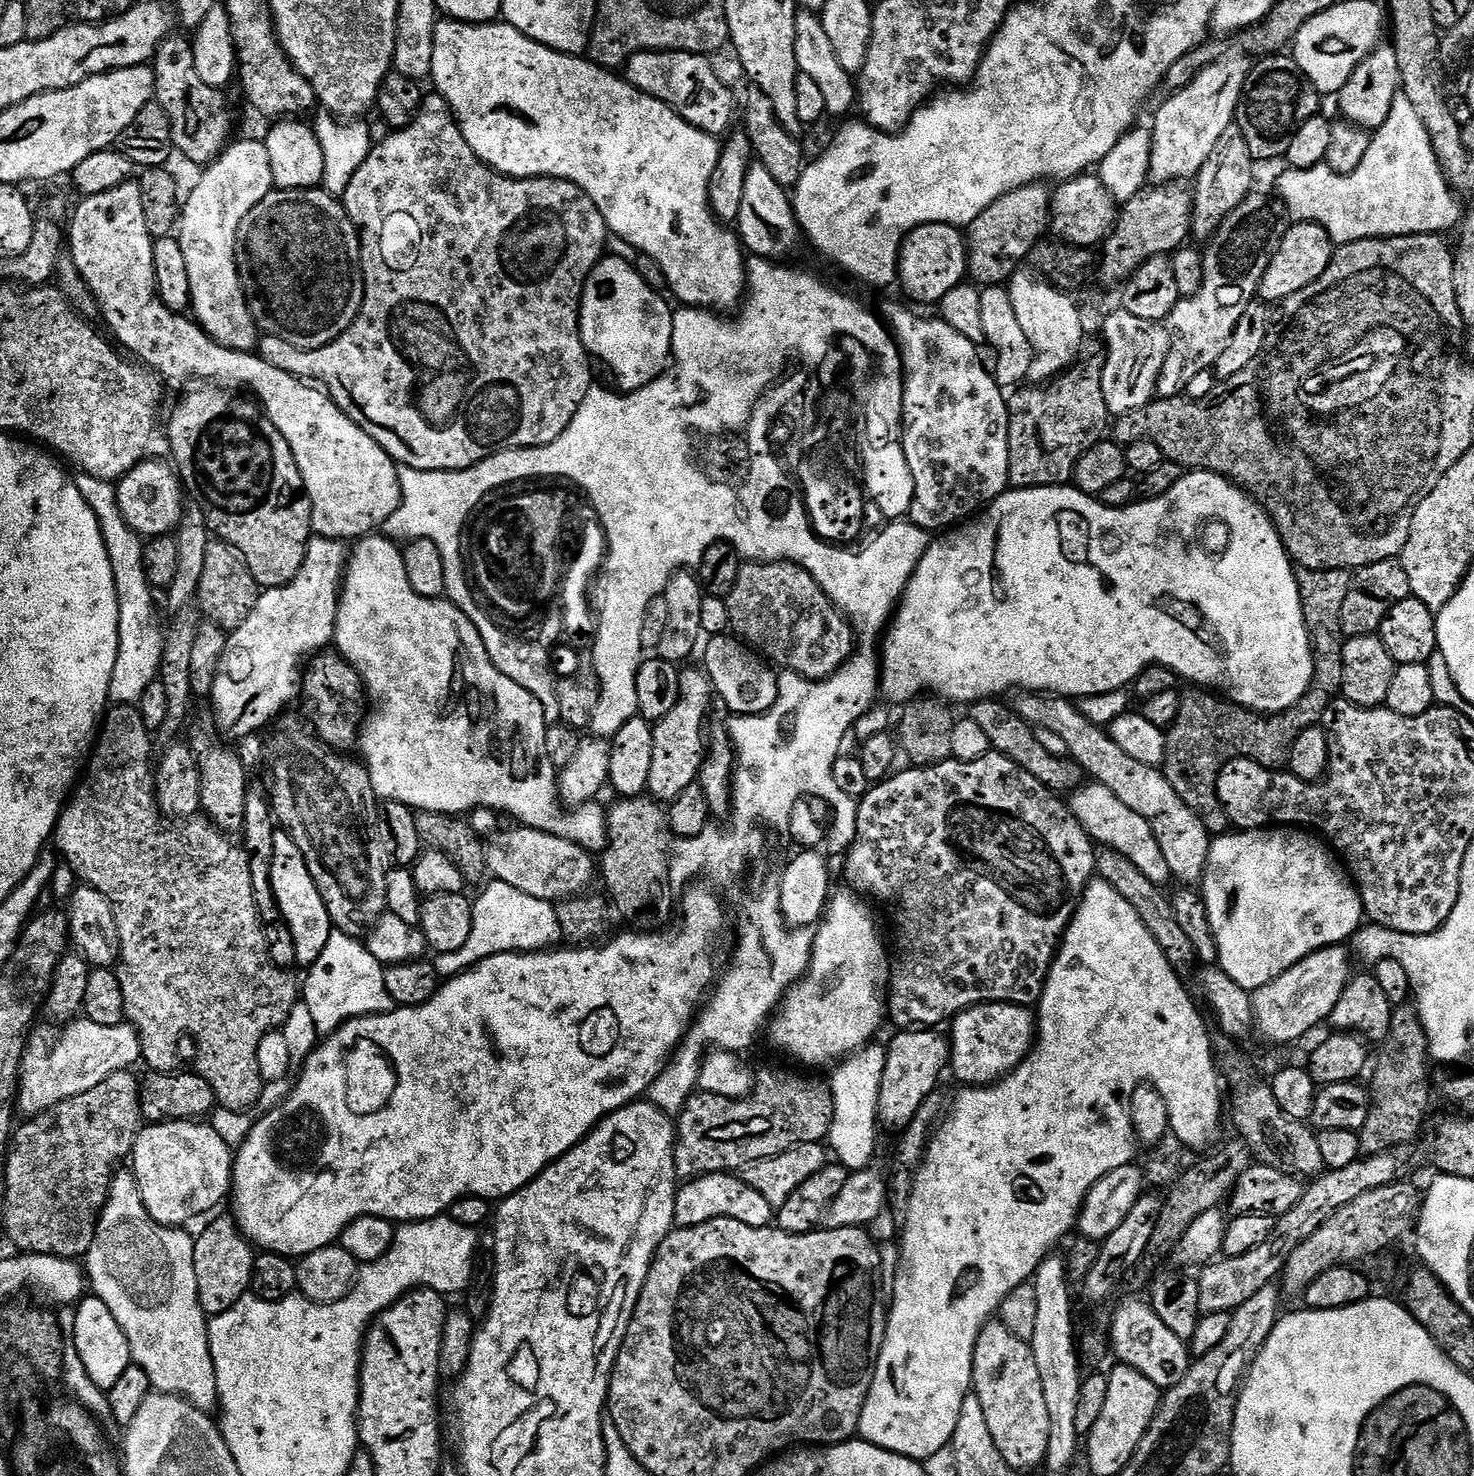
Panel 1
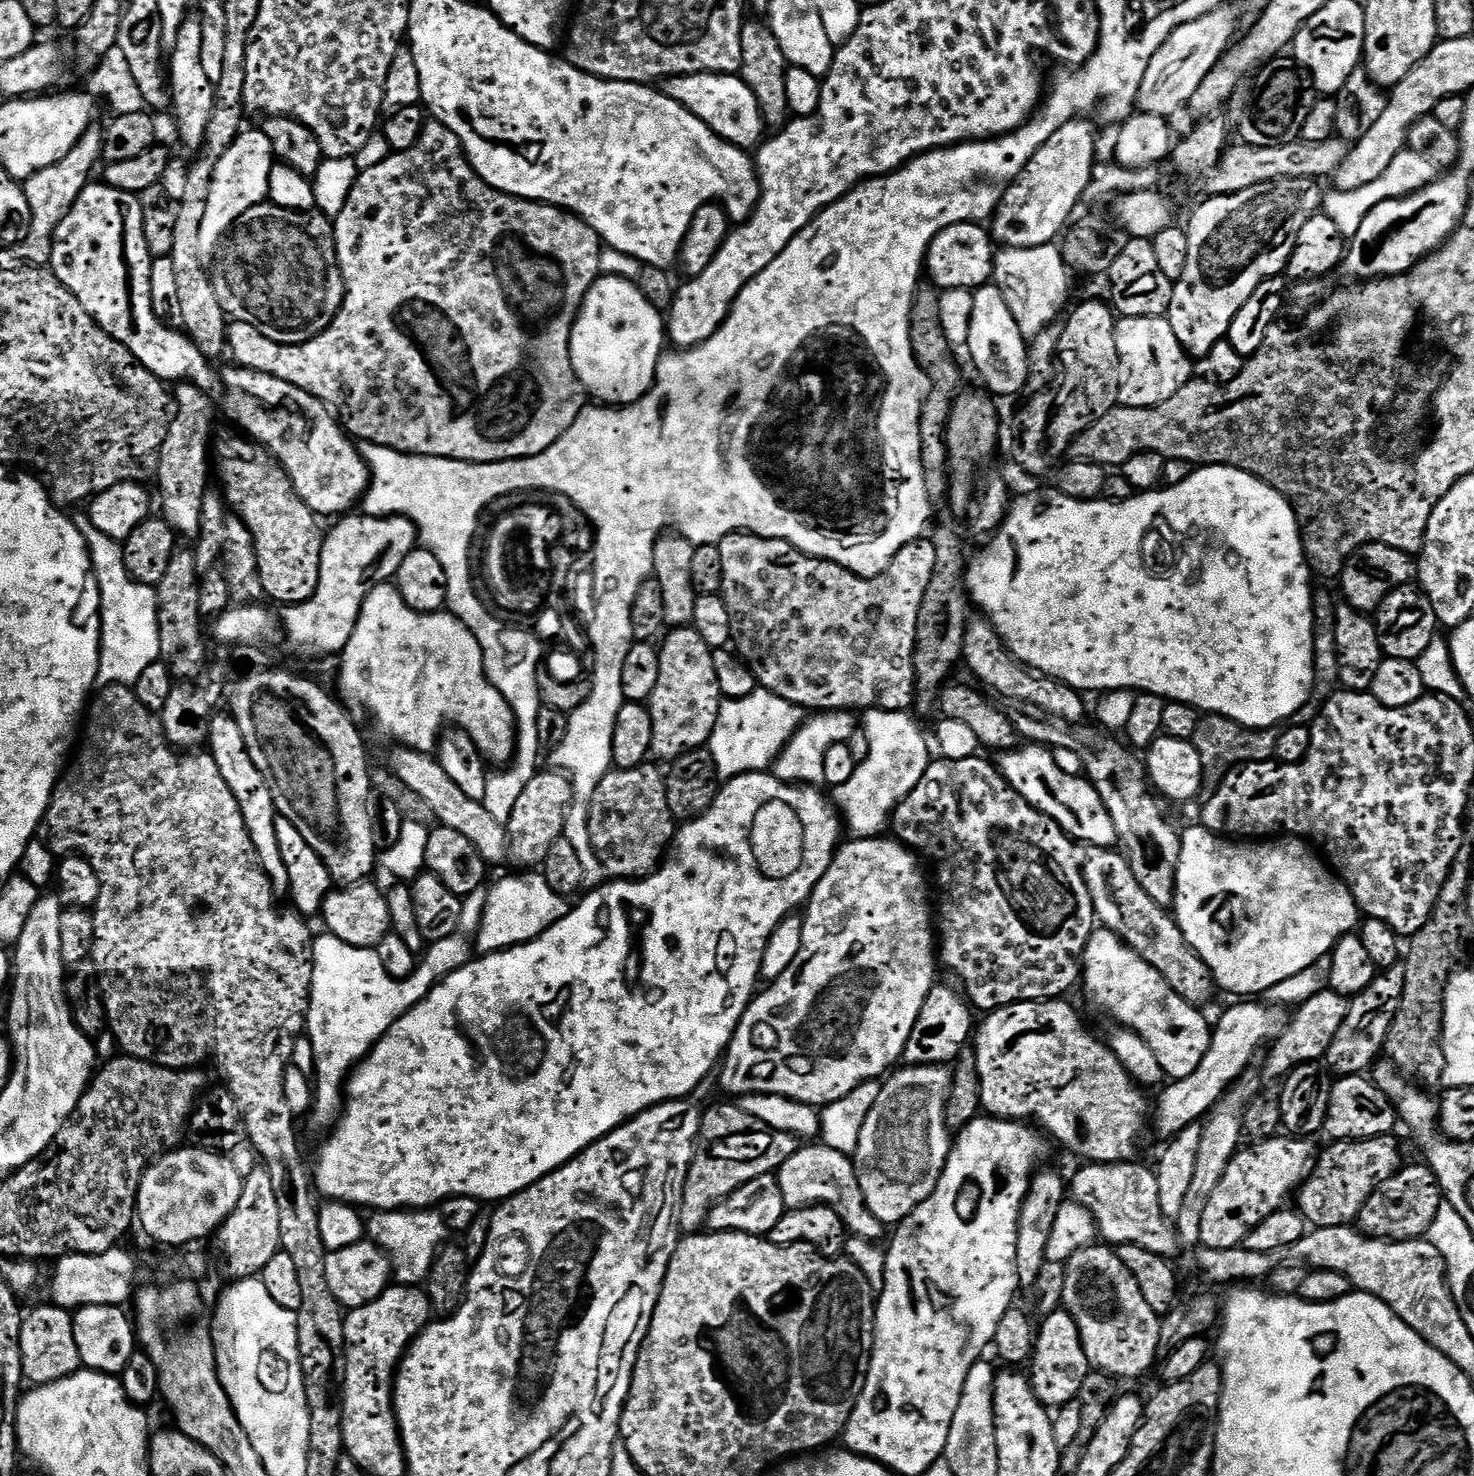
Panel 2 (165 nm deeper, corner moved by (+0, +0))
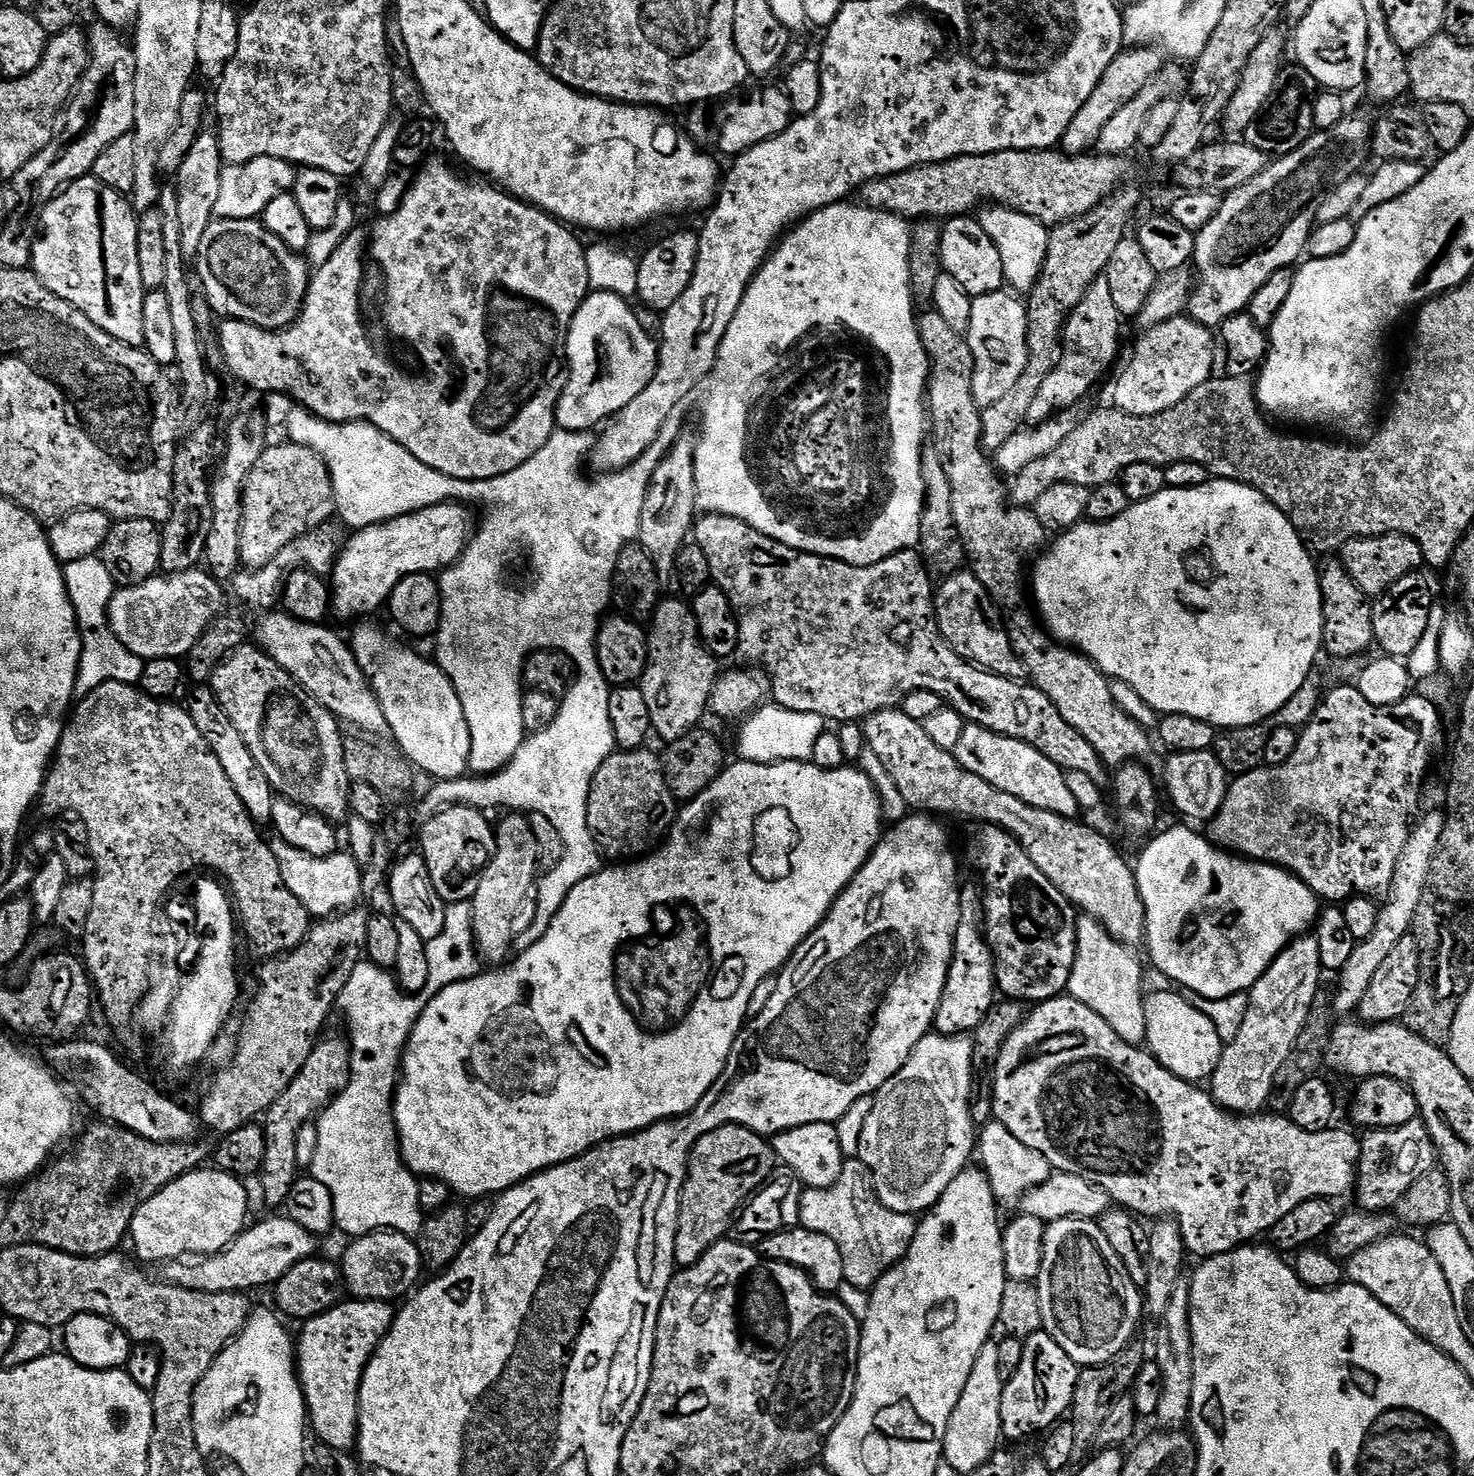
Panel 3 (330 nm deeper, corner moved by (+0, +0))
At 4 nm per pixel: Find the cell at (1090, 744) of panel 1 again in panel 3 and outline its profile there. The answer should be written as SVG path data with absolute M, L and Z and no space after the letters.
M961 570L941 579L935 589L934 599L936 625L940 628L942 638L966 663L996 676L1018 681L1025 679L1024 663L1018 654L1014 654L1014 646L1010 646L1005 617L1000 617L1001 609L971 570Z

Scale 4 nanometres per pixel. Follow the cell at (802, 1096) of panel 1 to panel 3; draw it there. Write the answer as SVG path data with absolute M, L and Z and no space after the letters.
M727 1124L718 1130L710 1130L710 1134L697 1142L688 1157L688 1177L680 1191L674 1246L674 1258L680 1268L697 1264L710 1246L729 1235L734 1217L744 1201L767 1180L777 1164L771 1143L740 1124Z

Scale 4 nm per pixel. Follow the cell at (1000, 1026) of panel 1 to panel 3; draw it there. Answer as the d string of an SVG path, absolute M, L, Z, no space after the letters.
M1055 996L1052 1000L1042 1000L1035 1005L1036 1008L1027 1013L1024 1021L1015 1028L1006 1038L1002 1050L996 1059L996 1071L992 1073L992 1114L995 1123L1006 1126L1018 1142L1023 1142L1025 1146L1030 1146L1030 1150L1038 1150L1051 1162L1053 1169L1057 1172L1069 1172L1075 1176L1086 1178L1098 1186L1102 1186L1108 1191L1109 1197L1119 1207L1144 1218L1148 1212L1148 1176L1160 1176L1160 1185L1152 1192L1152 1212L1153 1217L1168 1218L1175 1220L1180 1227L1180 1233L1184 1239L1185 1249L1192 1252L1199 1258L1209 1256L1221 1256L1227 1252L1233 1252L1235 1248L1247 1245L1255 1236L1271 1233L1272 1227L1294 1206L1302 1206L1302 1202L1307 1200L1323 1200L1325 1198L1337 1198L1353 1191L1356 1177L1358 1175L1358 1165L1360 1162L1360 1140L1355 1131L1347 1132L1344 1128L1331 1126L1324 1132L1310 1133L1300 1129L1294 1121L1284 1114L1237 1114L1227 1112L1220 1107L1203 1087L1197 1086L1191 1080L1178 1078L1170 1070L1166 1070L1151 1052L1143 1047L1122 1042L1114 1030L1110 1030L1110 1025L1090 1006L1082 1006L1073 996Z

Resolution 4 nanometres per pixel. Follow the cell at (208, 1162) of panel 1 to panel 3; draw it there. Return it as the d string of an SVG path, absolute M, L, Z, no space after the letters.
M201 1166L159 1188L147 1199L132 1215L130 1244L132 1240L141 1261L171 1262L212 1256L232 1245L246 1227L244 1219L248 1216L250 1193L245 1190L241 1177L212 1166Z

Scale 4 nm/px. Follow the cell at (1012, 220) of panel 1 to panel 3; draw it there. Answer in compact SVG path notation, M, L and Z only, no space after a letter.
M1132 46L1121 51L1114 62L1110 62L1106 74L1102 74L1102 80L1094 86L1094 94L1090 94L1078 114L1074 114L1074 120L1064 134L1062 148L1069 157L1097 147L1106 122L1110 122L1110 118L1114 118L1114 114L1118 114L1118 110L1122 110L1122 106L1126 106L1126 102L1130 102L1130 98L1134 98L1138 90L1142 90L1142 86L1151 82L1153 76L1164 67L1166 60L1160 57L1160 52L1161 49L1156 46Z

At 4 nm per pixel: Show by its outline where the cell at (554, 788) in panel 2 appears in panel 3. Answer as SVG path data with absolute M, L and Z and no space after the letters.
M527 815L505 816L508 817L501 824L495 825L496 849L470 901L476 951L492 966L503 965L513 955L516 940L530 930L530 922L534 922L534 914L538 910L538 838L534 838L532 821Z

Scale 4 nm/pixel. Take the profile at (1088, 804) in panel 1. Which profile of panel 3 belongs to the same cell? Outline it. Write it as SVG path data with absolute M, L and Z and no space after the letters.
M965 723L954 755L970 774L978 774L978 778L990 782L990 786L998 786L998 790L1006 790L1006 794L1014 794L1014 798L1022 798L1022 802L1038 810L1050 810L1069 818L1081 815L1073 792L1066 787L1065 769L1050 762L1046 754L1038 754L1038 750L1026 742L991 732L977 724Z

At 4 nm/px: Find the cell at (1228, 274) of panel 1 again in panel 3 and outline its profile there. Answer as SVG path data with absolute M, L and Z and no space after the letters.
M1345 115L1338 126L1325 132L1313 131L1308 141L1298 146L1298 150L1285 152L1273 159L1262 170L1262 174L1258 174L1258 178L1250 178L1246 186L1238 186L1221 199L1218 214L1214 214L1214 218L1210 218L1210 222L1206 222L1206 226L1195 233L1196 245L1191 259L1195 280L1186 309L1191 319L1205 328L1219 329L1226 318L1241 315L1247 309L1248 303L1254 294L1258 294L1258 290L1262 290L1262 282L1266 282L1270 274L1283 268L1292 268L1305 255L1308 236L1316 224L1316 215L1324 197L1339 184L1346 182L1346 178L1357 175L1363 169L1360 167L1370 160L1373 127L1371 119L1368 121L1364 116Z

